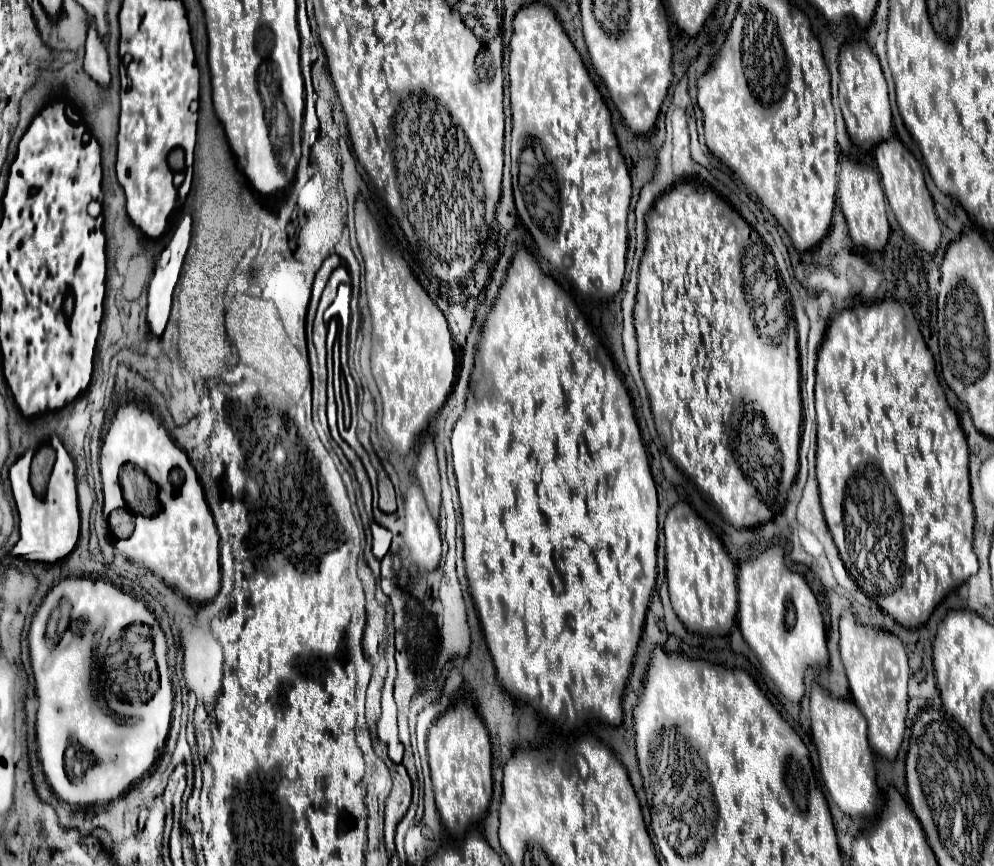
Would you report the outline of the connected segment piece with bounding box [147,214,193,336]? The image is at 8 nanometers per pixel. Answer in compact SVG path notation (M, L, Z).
M183 214L177 220L173 236L165 252L159 256L155 274L149 282L147 322L149 322L149 330L155 336L161 336L169 322L173 290L179 282L179 274L181 274L181 268L183 268L183 262L189 250L189 242L191 242L191 224L193 224L191 214Z

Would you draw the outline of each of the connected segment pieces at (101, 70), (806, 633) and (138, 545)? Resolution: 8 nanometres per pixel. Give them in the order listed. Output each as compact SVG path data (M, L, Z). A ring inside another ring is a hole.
M89 26L87 46L85 46L85 72L97 80L101 86L109 86L111 72L109 72L109 52L105 42L97 34L97 26Z
M781 546L769 548L761 552L755 558L749 558L739 566L737 582L739 582L739 628L749 644L749 648L755 652L755 656L761 660L763 668L767 670L769 678L777 684L781 694L789 698L791 702L801 702L805 692L805 670L819 664L829 664L829 652L825 642L825 624L821 618L821 610L817 604L817 598L813 596L811 588L805 580L801 580L801 586L795 584L793 574L797 574L785 566L785 550ZM795 592L795 610L797 610L797 622L793 628L787 628L785 624L785 602Z
M165 486L158 490L158 497L161 499L159 514L151 518L137 516L137 526L131 538L119 540L115 548L129 562L137 562L149 568L153 574L158 574L167 586L179 590L185 598L197 602L213 600L221 586L220 537L209 506L177 506L173 494L167 494Z

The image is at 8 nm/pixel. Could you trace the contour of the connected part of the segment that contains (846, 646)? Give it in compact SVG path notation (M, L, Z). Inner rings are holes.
M849 610L841 614L839 628L841 628L841 642L839 642L841 660L849 678L851 698L869 724L869 746L875 754L887 760L895 760L905 736L905 718L907 718L907 700L909 700L907 652L895 634L861 624Z

